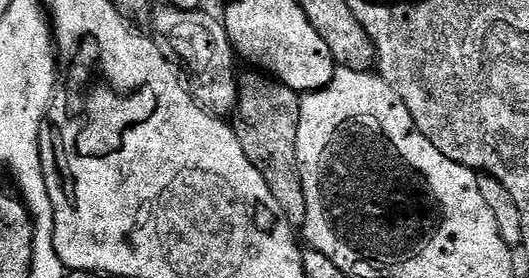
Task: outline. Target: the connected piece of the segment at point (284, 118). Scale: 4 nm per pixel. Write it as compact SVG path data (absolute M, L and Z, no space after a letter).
M247 72L251 73L239 77L239 102L233 114L237 143L241 143L241 151L249 155L249 163L253 163L265 183L269 183L269 191L273 191L273 199L277 199L287 222L292 227L301 227L305 223L307 204L297 163L300 94L262 72Z

